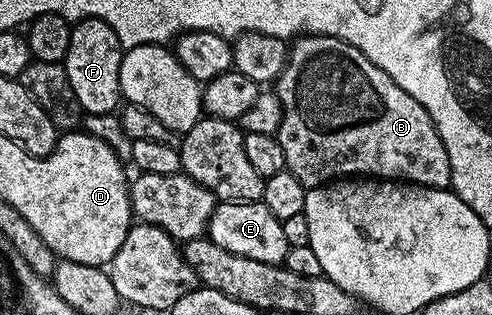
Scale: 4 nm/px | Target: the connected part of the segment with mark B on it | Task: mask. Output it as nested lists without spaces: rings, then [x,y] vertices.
[[[314,33],[298,36],[288,46],[288,61],[277,77],[275,92],[279,103],[283,103],[283,119],[275,136],[279,147],[283,147],[287,172],[295,175],[306,190],[350,175],[428,185],[431,189],[450,188],[451,159],[431,115],[387,71],[375,67],[359,47],[351,47],[338,37]]]

